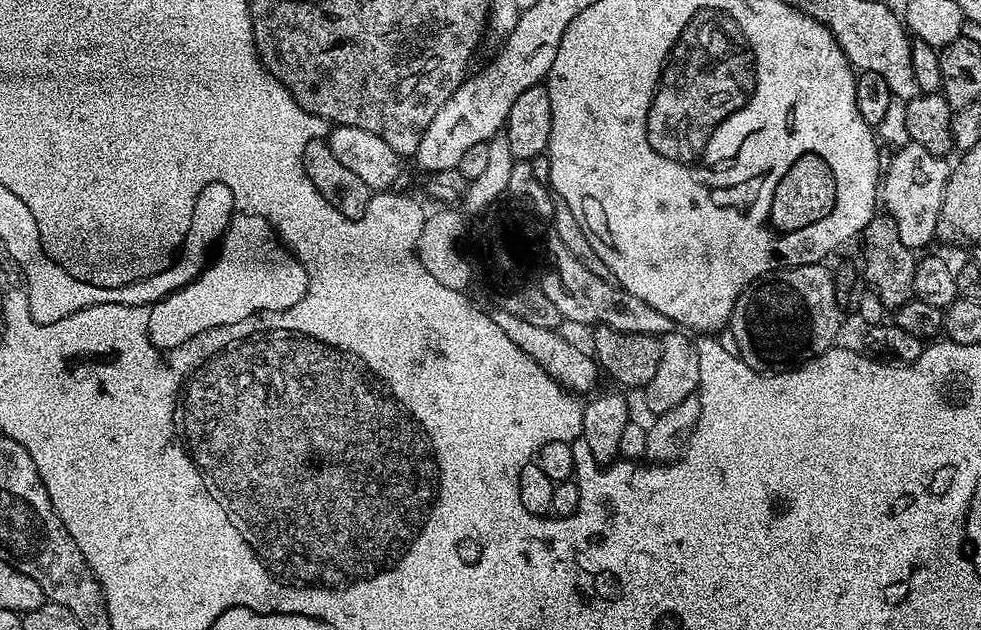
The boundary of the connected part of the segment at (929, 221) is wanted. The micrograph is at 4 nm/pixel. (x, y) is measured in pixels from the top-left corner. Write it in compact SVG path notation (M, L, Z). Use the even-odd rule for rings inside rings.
M911 142L904 147L897 147L892 153L892 161L887 161L882 172L882 204L887 215L894 218L898 226L898 238L906 247L924 250L928 243L933 243L936 233L936 219L940 213L940 203L944 197L944 187L950 171L949 161L942 156L922 150L922 146Z

